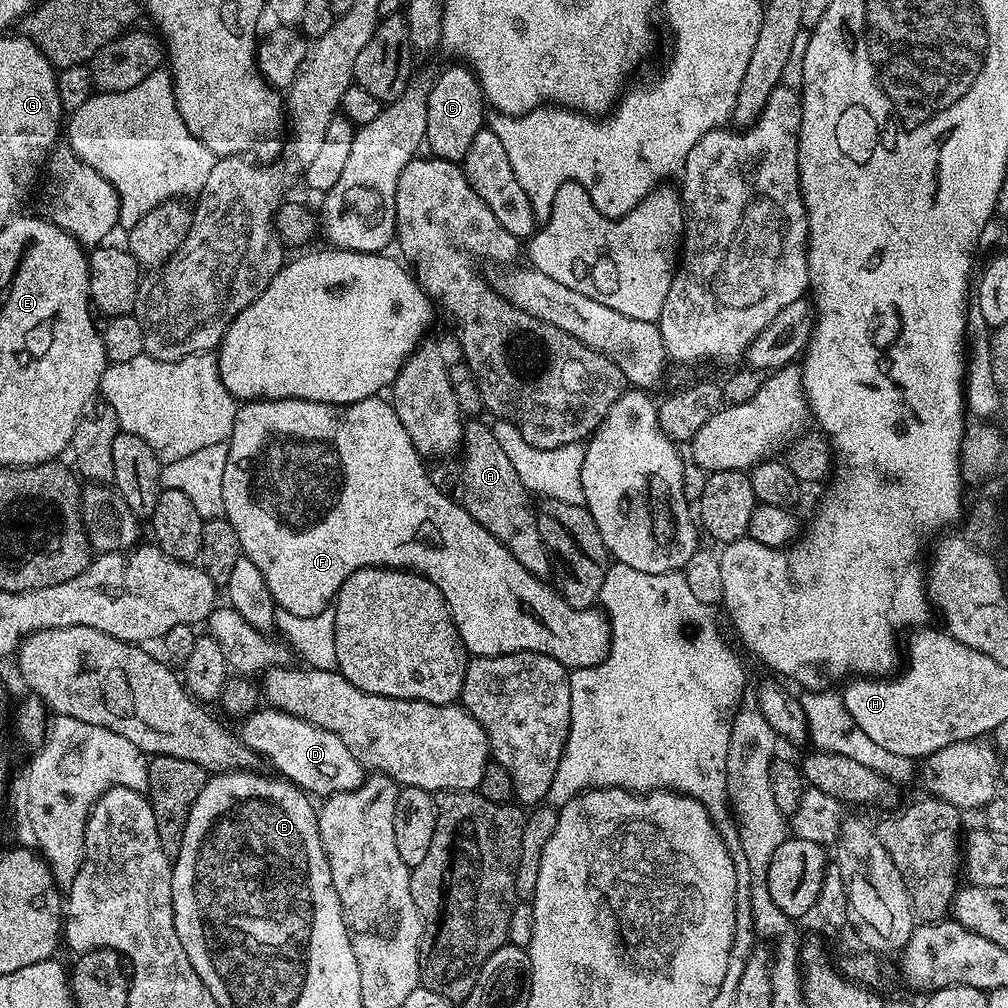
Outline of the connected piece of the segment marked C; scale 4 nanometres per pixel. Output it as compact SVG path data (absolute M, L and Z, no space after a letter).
M452 62L448 69L428 88L428 109L426 110L426 148L438 159L462 162L474 134L485 127L484 108L486 101L480 88L480 80L471 68L460 62Z

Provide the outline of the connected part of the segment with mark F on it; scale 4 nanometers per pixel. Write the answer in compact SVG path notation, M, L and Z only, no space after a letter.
M379 395L359 400L353 404L323 404L309 400L254 400L241 403L234 418L233 432L226 441L228 457L226 458L226 474L222 474L222 502L224 516L234 526L234 534L238 534L240 551L243 559L254 562L258 570L262 570L262 578L266 578L266 586L270 586L270 594L276 599L276 607L281 613L289 612L302 618L317 616L329 611L335 601L338 590L350 574L363 568L394 568L416 572L426 577L442 594L446 606L452 611L452 620L460 630L464 649L472 656L505 656L511 652L537 652L546 654L557 660L563 668L589 668L601 664L608 657L612 645L612 627L603 611L591 608L575 608L564 601L563 596L551 583L541 577L531 576L494 538L494 534L486 531L468 511L457 504L449 493L443 492L438 484L432 483L429 469L424 469L425 461L414 450L414 442L410 442L410 434L406 434L406 426L398 422L398 414L392 409L391 403Z

